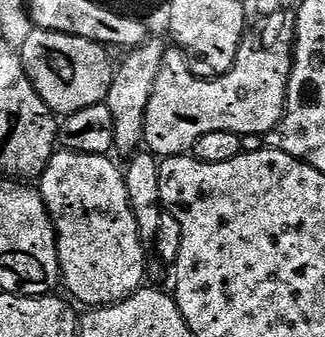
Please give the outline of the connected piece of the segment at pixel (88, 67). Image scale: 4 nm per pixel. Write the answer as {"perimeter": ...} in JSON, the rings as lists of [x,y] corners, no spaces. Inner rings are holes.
{"perimeter":[[[35,31],[32,37],[34,48],[34,68],[32,64],[32,79],[34,91],[40,94],[42,101],[55,114],[69,114],[79,112],[93,104],[101,104],[109,94],[112,79],[112,66],[106,57],[107,49],[101,44],[93,44],[90,40],[76,38],[59,32]]]}

